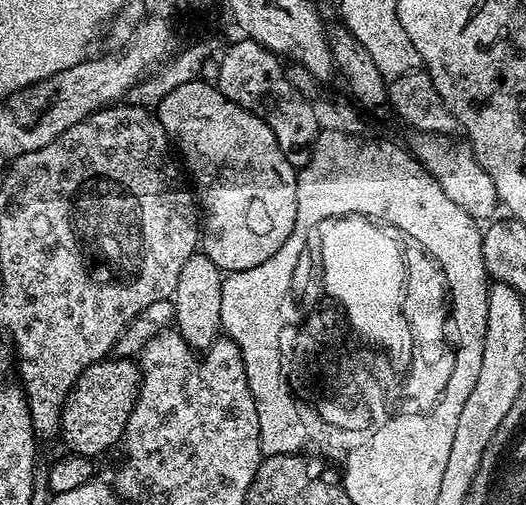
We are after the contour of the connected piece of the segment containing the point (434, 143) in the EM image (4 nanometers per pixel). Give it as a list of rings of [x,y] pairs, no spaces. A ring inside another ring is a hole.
[[[415,133],[412,136],[411,143],[409,142],[410,154],[420,168],[440,185],[445,196],[472,219],[490,220],[499,207],[496,187],[489,181],[485,169],[481,169],[470,146],[463,141],[459,144],[450,143],[450,138],[430,133]]]

